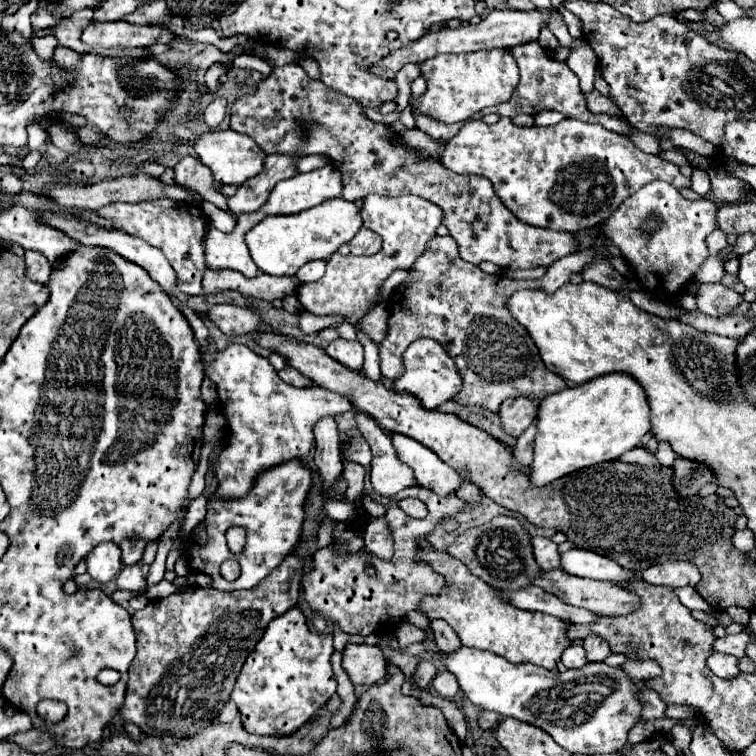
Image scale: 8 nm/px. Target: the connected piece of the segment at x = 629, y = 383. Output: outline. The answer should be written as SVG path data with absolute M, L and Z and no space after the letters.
M610 373L584 385L552 393L538 405L534 461L528 471L530 483L534 487L544 487L578 469L614 461L626 451L638 447L648 431L650 407L646 393L626 373Z

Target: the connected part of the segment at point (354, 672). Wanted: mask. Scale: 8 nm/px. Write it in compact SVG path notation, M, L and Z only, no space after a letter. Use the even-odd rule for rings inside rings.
M350 643L344 651L342 665L354 685L374 685L386 677L388 661L378 645Z

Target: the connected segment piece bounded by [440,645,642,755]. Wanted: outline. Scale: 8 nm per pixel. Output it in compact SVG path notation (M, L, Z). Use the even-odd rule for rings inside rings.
M464 645L452 653L440 651L440 661L444 663L444 669L456 675L460 689L474 705L496 711L502 717L514 717L532 723L550 733L558 745L562 745L572 753L584 753L584 755L616 753L626 745L628 731L640 719L642 707L636 697L636 687L622 669L608 667L606 663L586 663L582 669L568 669L566 673L550 673L530 663L512 665L490 651L480 651Z

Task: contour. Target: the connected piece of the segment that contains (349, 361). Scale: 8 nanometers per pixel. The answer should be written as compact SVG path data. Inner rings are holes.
M336 339L324 349L332 359L342 363L344 367L356 371L364 363L364 349L358 341L348 341L348 339Z

